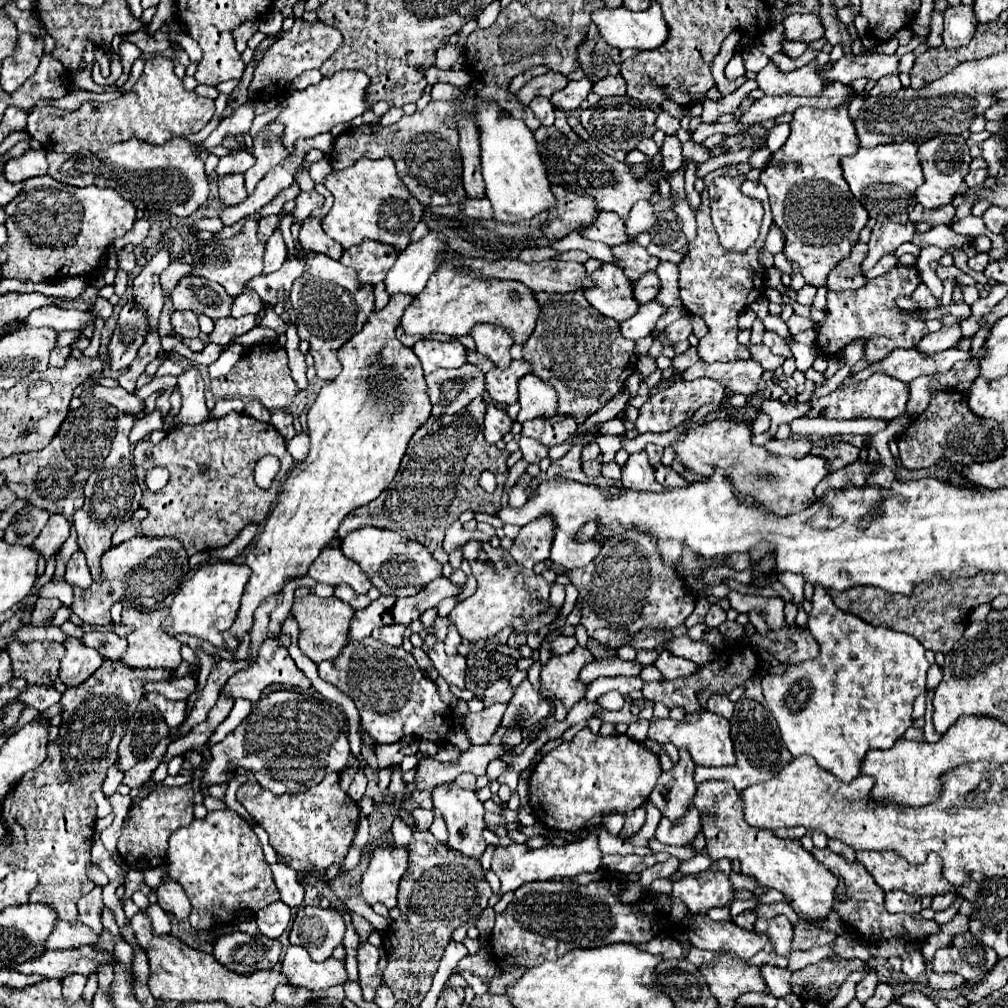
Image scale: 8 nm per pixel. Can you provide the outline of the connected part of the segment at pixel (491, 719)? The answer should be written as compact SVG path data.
M492 703L488 709L480 713L466 715L466 731L472 739L472 745L484 745L490 741L504 711L506 711L506 703Z

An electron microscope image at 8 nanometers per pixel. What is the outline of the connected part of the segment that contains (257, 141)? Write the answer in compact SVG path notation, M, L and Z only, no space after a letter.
M270 123L270 125L266 125L266 127L254 137L254 157L256 157L256 165L244 173L248 195L252 195L254 187L258 185L258 181L260 181L272 167L280 165L280 163L288 157L288 151L286 151L284 147L280 147L280 131L282 131L282 127L280 127L278 123Z

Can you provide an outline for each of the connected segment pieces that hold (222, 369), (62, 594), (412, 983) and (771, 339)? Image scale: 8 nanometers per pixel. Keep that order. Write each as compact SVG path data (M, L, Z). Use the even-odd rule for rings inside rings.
M232 345L232 347L224 349L224 351L220 353L220 357L208 367L210 379L216 379L216 377L226 375L226 373L234 367L234 363L240 359L242 353L244 353L244 347L242 347L242 345Z
M64 581L64 583L46 583L42 587L38 587L38 597L56 597L60 599L64 605L72 605L72 587Z
M416 831L412 835L410 865L400 879L398 891L398 907L402 915L382 935L382 945L388 955L384 981L398 1001L412 1007L422 1003L454 929L478 917L488 907L490 897L492 889L484 879L478 859L468 859L466 855L452 851L428 831Z
M766 331L766 333L764 333L764 345L768 345L774 355L782 355L782 357L786 357L786 359L794 359L788 343L786 343L778 333Z

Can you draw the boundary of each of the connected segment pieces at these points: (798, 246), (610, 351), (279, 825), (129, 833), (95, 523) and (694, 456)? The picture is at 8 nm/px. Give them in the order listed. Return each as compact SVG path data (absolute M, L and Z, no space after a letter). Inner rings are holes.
M848 103L830 109L816 107L800 107L794 111L794 119L790 123L792 133L788 141L772 153L770 163L760 173L760 183L768 189L774 223L786 237L784 253L790 261L796 261L802 269L802 275L808 285L826 285L828 273L834 269L834 255L848 255L852 245L858 241L858 233L864 229L868 221L868 213L852 195L840 167L840 157L854 155L858 151L858 137L854 123L848 115Z
M582 291L534 295L540 315L536 329L522 349L524 359L532 363L534 375L556 389L558 415L572 415L578 423L584 423L624 389L624 383L638 361L634 355L634 341L624 339L618 323L600 315L584 299Z
M328 773L316 787L304 793L280 797L264 791L254 781L246 781L238 789L238 801L266 829L280 861L286 859L294 871L304 871L306 875L310 875L310 869L326 871L332 863L340 865L344 861L360 817L358 803L338 787L338 773Z
M185 784L183 787L164 786L152 791L146 799L130 807L128 817L122 825L122 835L118 839L118 853L124 857L124 863L128 867L144 871L164 865L170 833L180 829L180 825L188 825L194 819L193 797L194 790L191 784Z
M118 413L116 417L116 435L112 439L110 455L106 457L100 471L94 471L96 475L90 475L84 485L84 505L74 513L74 527L78 533L78 545L84 551L88 559L88 567L92 573L92 579L100 579L100 557L104 551L112 547L110 535L114 529L128 521L132 513L140 507L140 485L136 483L136 471L132 467L132 455L128 447L128 433L134 425L134 417L130 413Z
M718 417L702 423L688 421L686 433L682 433L682 441L674 441L672 449L676 453L676 459L680 459L682 465L686 465L686 469L694 473L712 475L714 467L722 467L726 471L726 477L732 481L734 491L750 495L764 505L780 503L780 507L776 507L776 515L780 517L810 507L816 501L814 487L828 473L824 469L824 459L816 455L806 455L802 459L772 455L766 451L766 447L754 445L752 437L752 423L734 423L734 419L730 417Z

